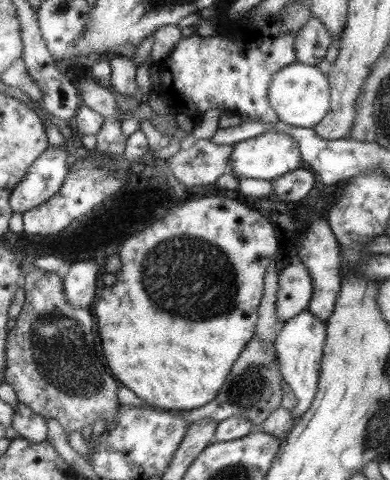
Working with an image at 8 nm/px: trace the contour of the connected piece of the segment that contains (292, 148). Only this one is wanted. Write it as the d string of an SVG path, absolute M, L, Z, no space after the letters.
M270 130L262 132L260 136L242 140L232 147L227 164L231 168L231 174L238 178L256 178L256 180L274 180L287 172L293 171L300 166L300 150L298 144L284 132Z

